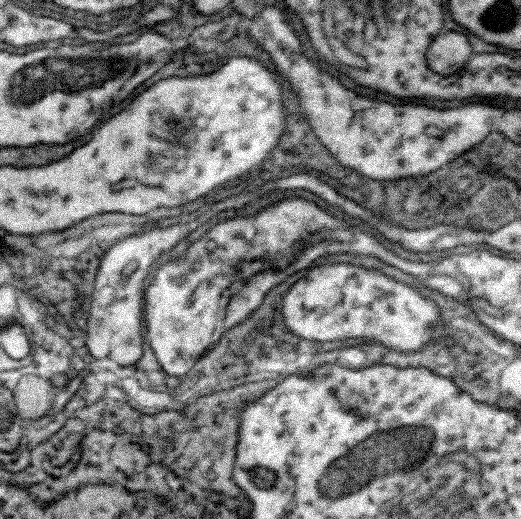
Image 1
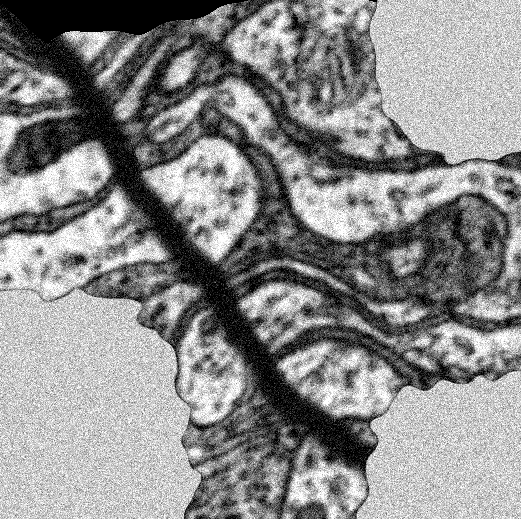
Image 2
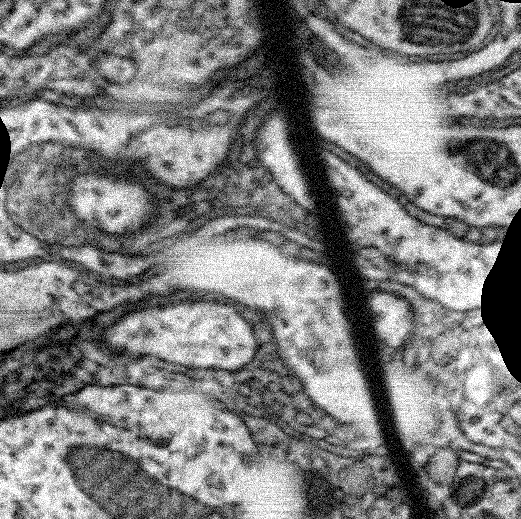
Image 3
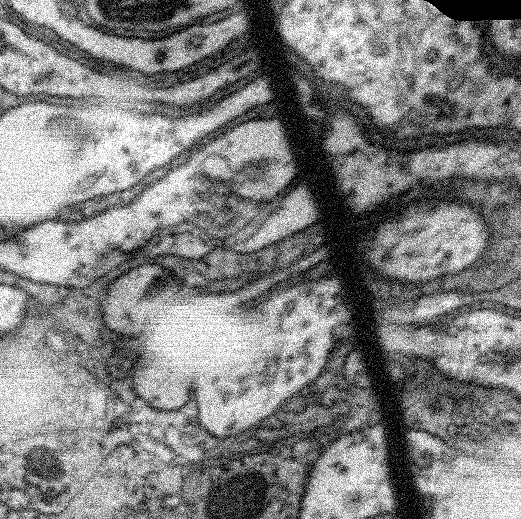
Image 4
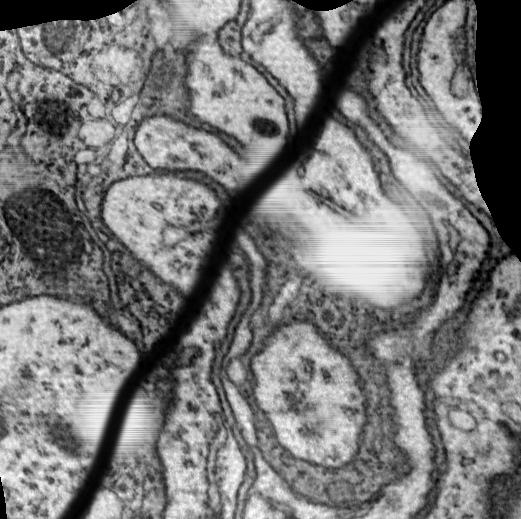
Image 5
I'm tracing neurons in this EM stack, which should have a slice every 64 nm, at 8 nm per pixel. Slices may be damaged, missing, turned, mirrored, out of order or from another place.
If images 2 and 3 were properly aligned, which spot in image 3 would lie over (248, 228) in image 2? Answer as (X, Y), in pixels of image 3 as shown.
(277, 173)

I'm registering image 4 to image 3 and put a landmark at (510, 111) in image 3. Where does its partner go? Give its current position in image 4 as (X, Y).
(50, 85)

